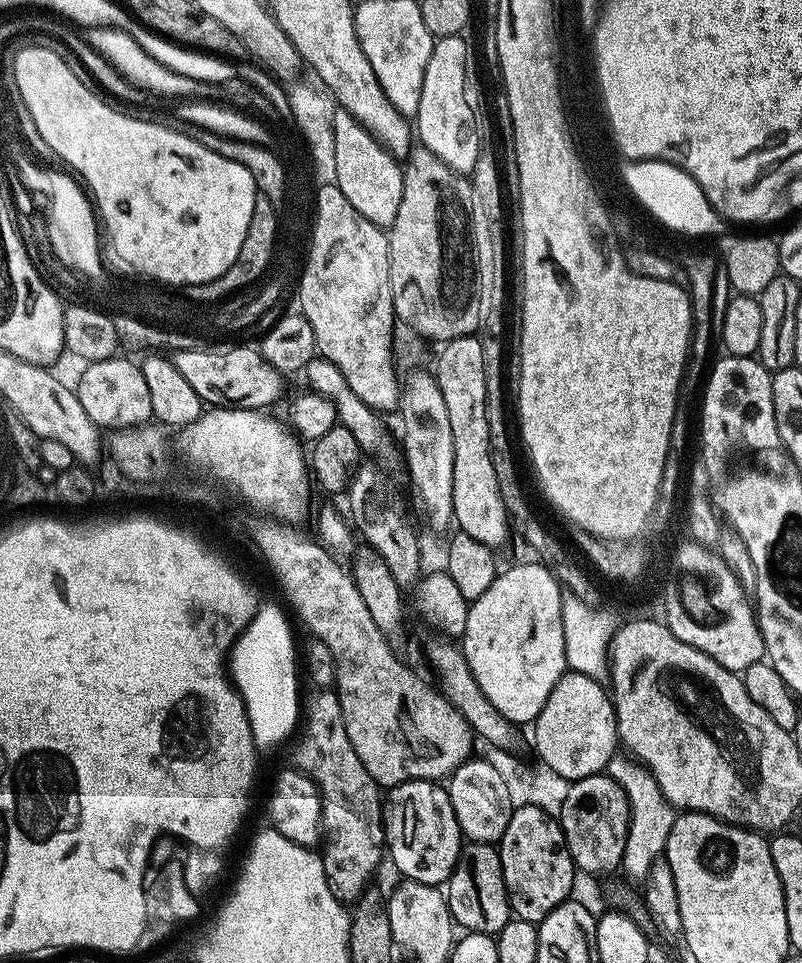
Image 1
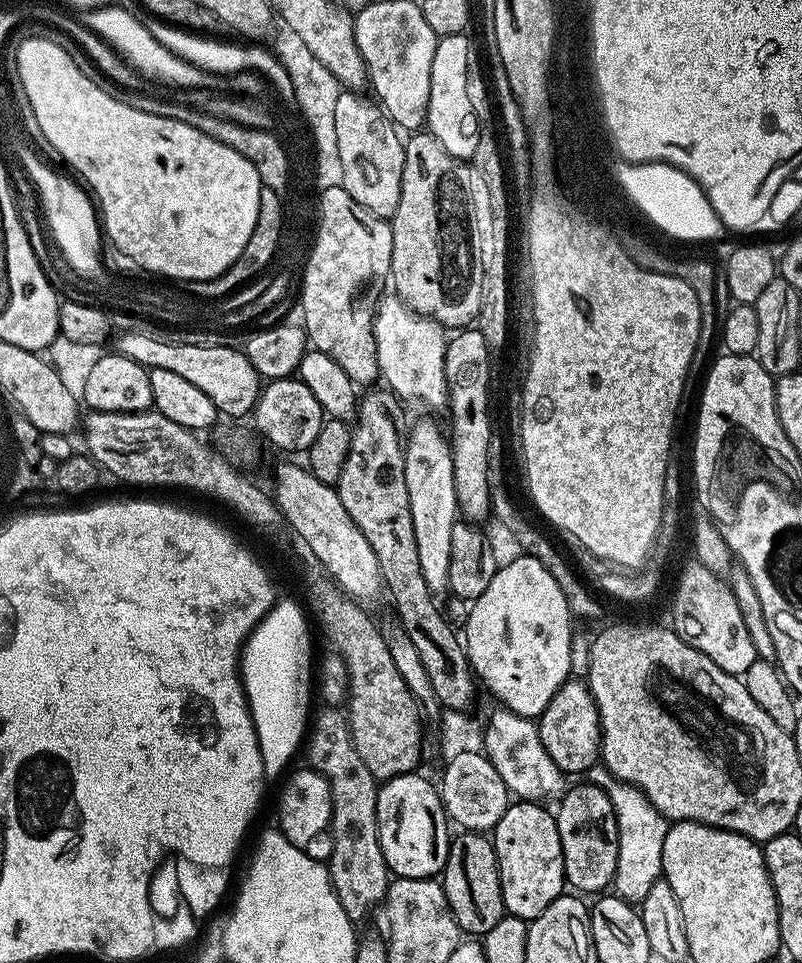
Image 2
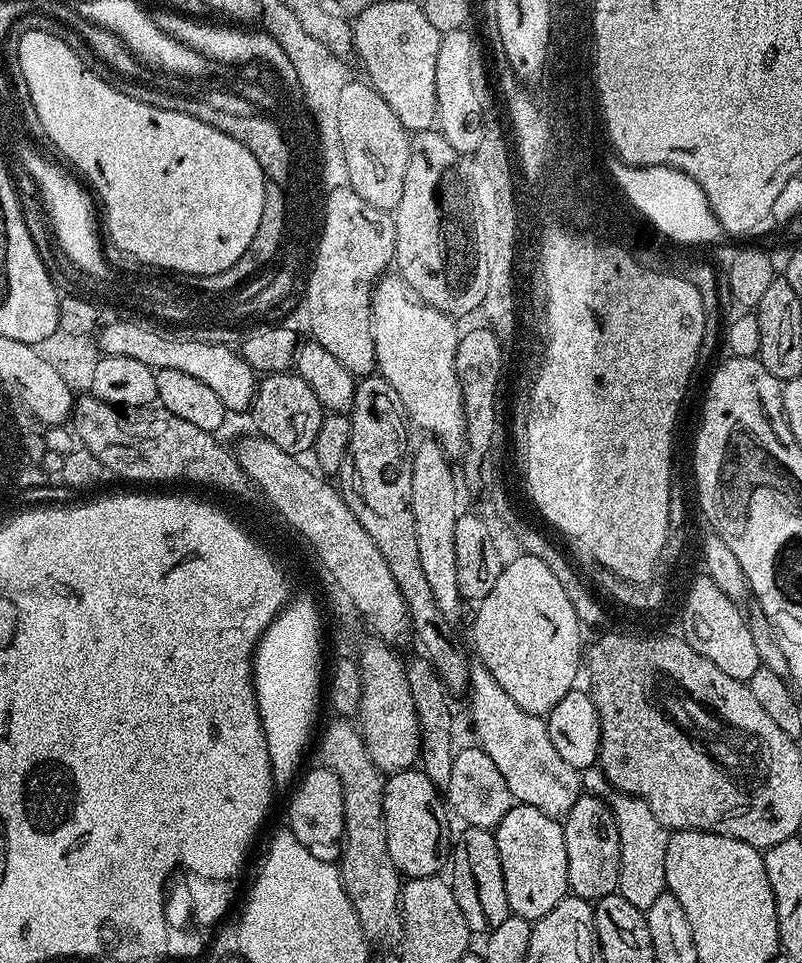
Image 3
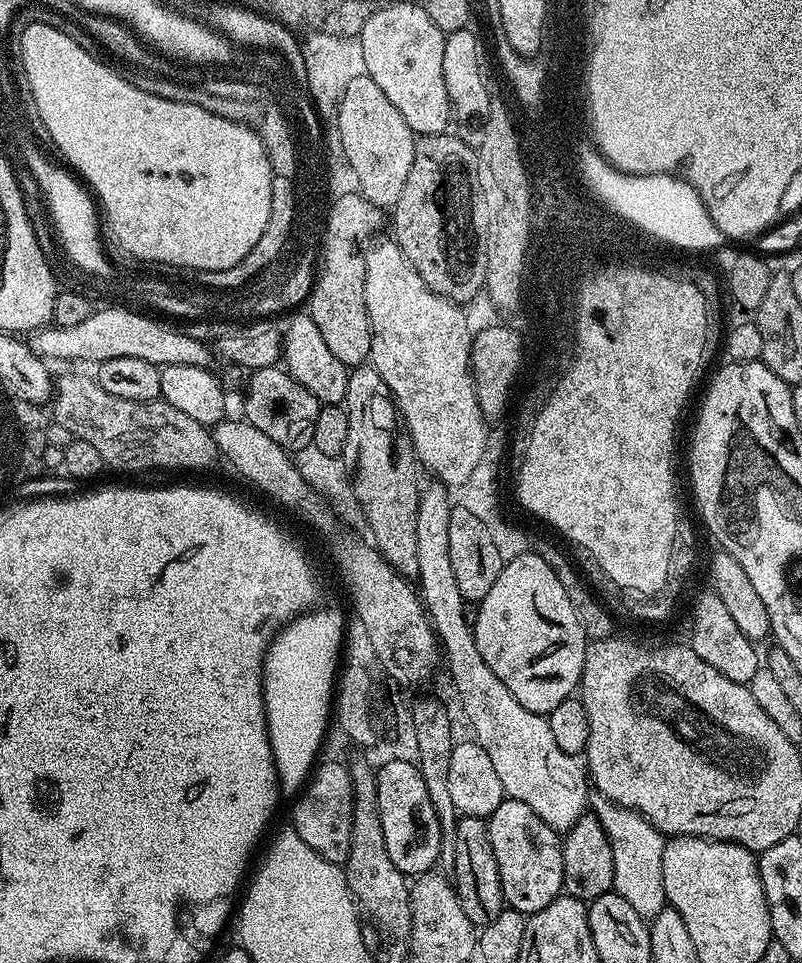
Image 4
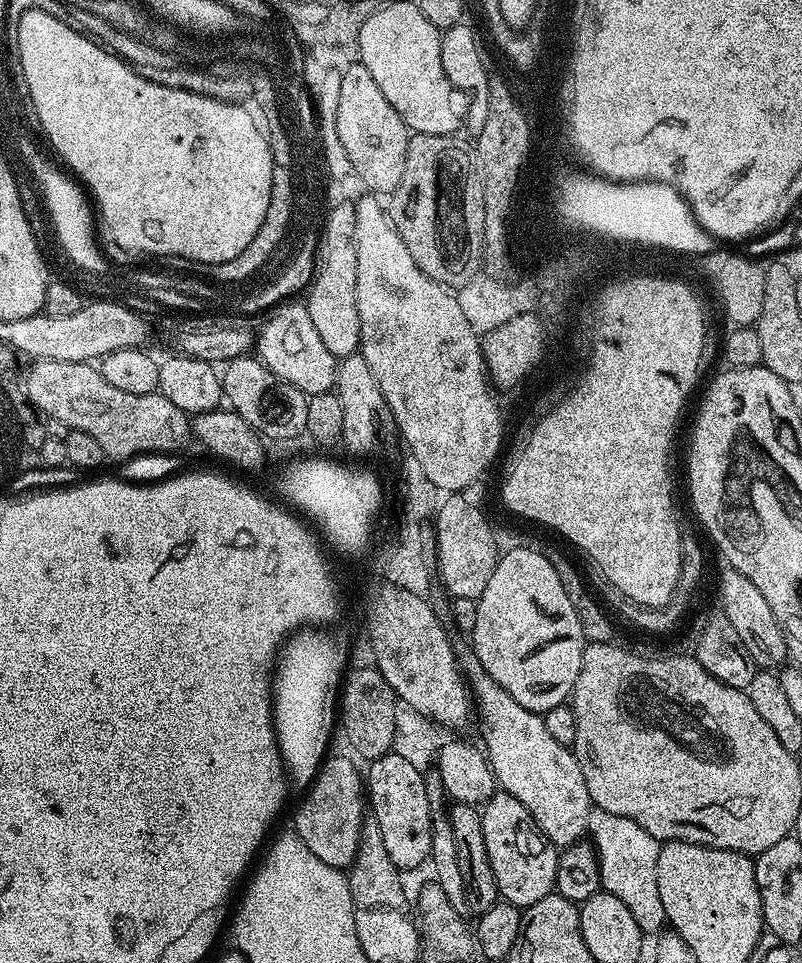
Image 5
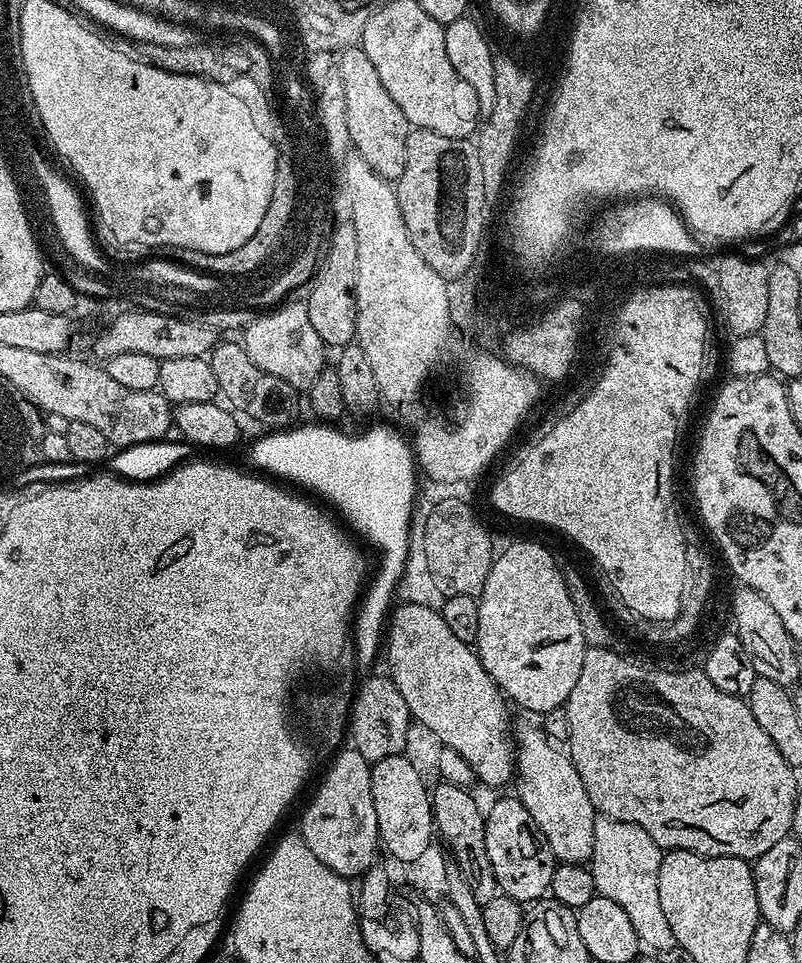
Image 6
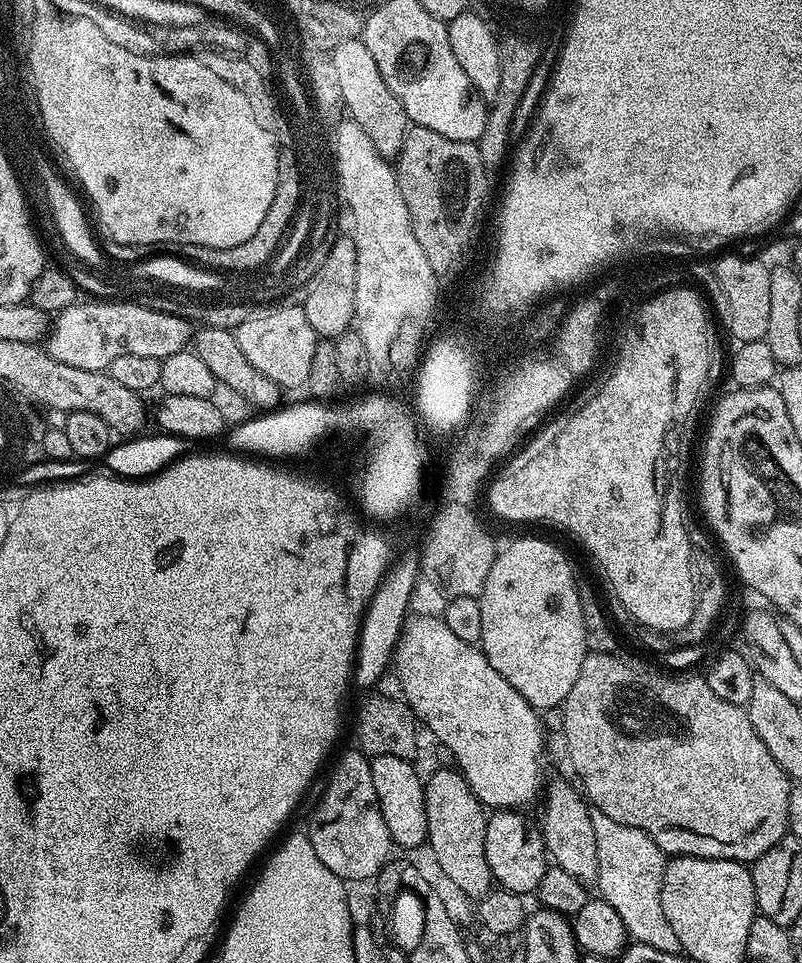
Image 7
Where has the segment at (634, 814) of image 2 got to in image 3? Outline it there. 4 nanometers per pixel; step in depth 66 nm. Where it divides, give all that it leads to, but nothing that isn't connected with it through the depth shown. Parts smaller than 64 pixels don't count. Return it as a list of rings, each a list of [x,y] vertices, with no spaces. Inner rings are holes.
[[[619,790],[610,796],[610,807],[620,839],[620,883],[618,895],[626,898],[630,906],[647,910],[654,898],[665,889],[664,867],[666,866],[666,846],[670,835],[669,829],[660,823],[659,818],[650,810],[645,800],[638,796],[629,796]]]

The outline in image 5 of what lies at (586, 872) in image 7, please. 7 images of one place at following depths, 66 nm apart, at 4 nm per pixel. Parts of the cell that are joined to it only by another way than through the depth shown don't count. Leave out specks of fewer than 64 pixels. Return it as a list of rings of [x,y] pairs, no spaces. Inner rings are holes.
[[[461,651],[458,659],[474,697],[478,720],[480,716],[480,728],[484,731],[482,746],[497,785],[530,810],[542,834],[546,834],[557,850],[581,843],[588,832],[588,819],[594,805],[586,790],[586,778],[582,778],[575,752],[569,745],[554,742],[541,713],[526,710],[514,702],[514,698],[510,698],[510,694],[506,694],[506,690],[502,690],[490,674],[486,674],[475,652]]]

